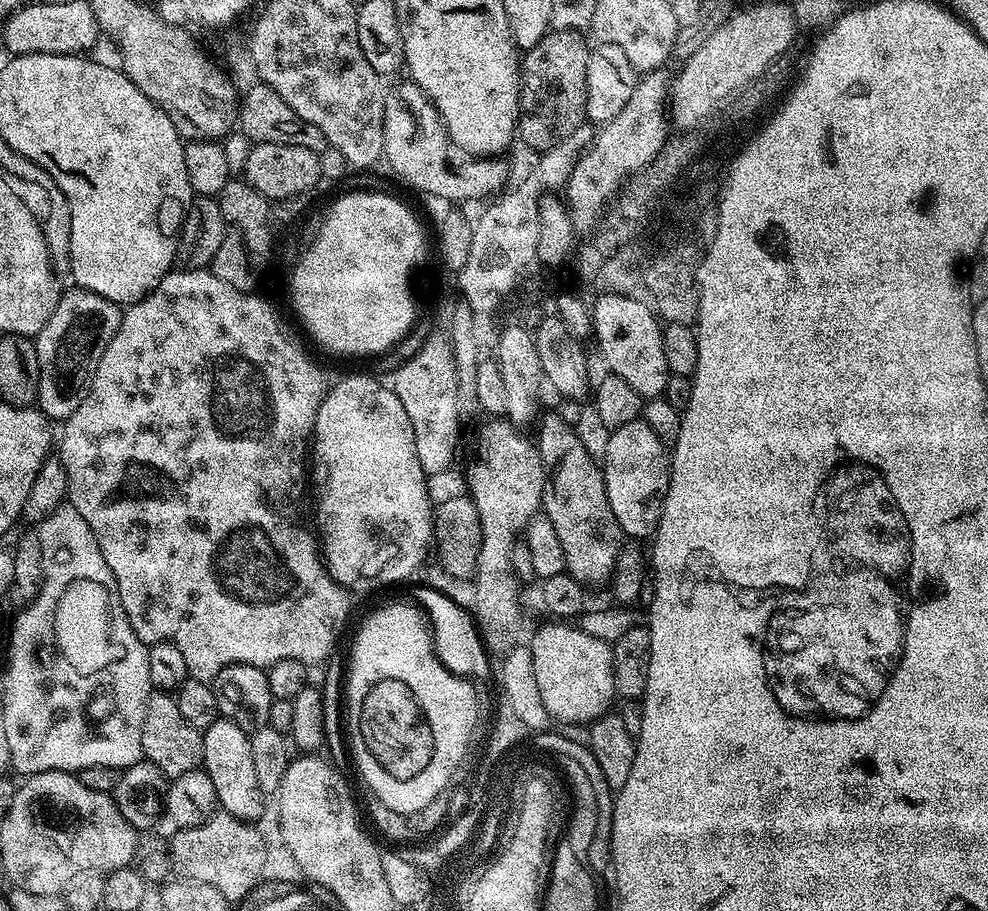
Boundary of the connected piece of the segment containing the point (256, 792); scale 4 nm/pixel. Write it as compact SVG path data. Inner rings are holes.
M223 718L215 720L210 727L203 729L204 751L203 770L214 782L216 803L227 815L245 822L255 822L266 811L265 792L258 786L258 777L254 774L254 761L250 755L250 735L234 722Z

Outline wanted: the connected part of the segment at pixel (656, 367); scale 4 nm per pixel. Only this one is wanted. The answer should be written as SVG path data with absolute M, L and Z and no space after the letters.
M611 294L597 296L596 305L592 304L590 308L591 319L594 321L596 340L600 343L600 352L608 363L607 371L630 382L630 386L634 386L634 390L638 390L642 397L663 397L670 373L664 353L661 321L634 298Z

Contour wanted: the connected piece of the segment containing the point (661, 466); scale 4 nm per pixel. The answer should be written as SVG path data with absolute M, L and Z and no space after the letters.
M644 419L626 422L626 426L611 429L608 445L602 455L606 494L610 498L610 510L618 518L620 531L628 538L655 537L660 527L664 499L672 477L669 449Z

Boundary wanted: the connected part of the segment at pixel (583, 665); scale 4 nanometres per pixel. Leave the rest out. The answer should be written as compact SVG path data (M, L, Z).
M556 622L560 624L544 624L532 636L530 647L532 657L534 658L534 679L538 682L538 694L542 694L542 706L546 706L549 717L553 721L561 720L564 724L584 724L591 725L592 721L599 720L600 717L609 715L612 700L617 699L616 687L614 686L614 666L612 665L612 644L602 638L594 638L590 634L586 634L580 627L568 625L568 622Z

